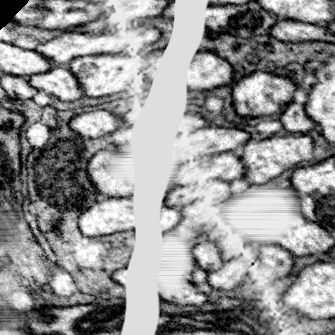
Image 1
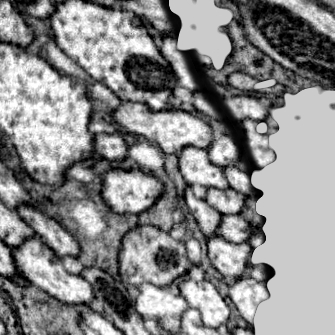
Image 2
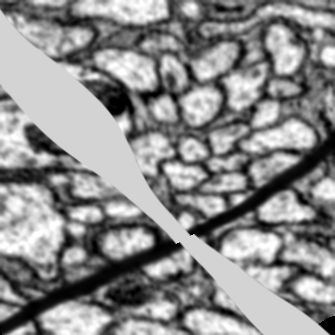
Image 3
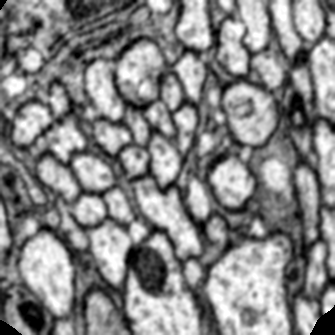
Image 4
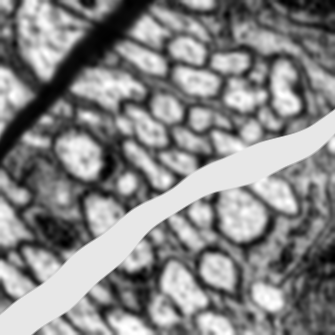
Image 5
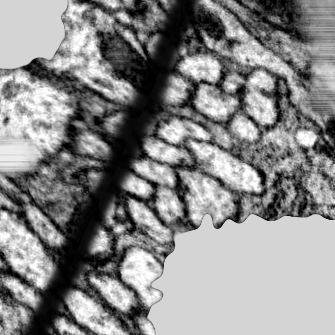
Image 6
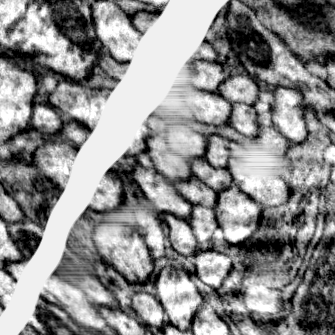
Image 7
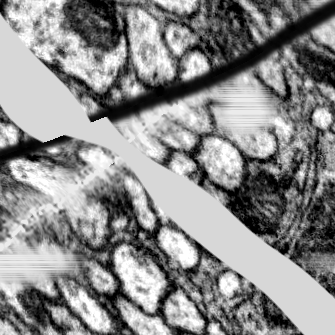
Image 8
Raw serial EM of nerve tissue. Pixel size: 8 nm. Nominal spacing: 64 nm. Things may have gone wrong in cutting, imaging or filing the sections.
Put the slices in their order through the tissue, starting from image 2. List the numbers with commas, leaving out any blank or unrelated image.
2, 4, 3, 5, 6, 7, 8, 1

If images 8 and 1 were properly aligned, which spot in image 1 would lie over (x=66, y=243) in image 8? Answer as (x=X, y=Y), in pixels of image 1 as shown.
(x=166, y=31)

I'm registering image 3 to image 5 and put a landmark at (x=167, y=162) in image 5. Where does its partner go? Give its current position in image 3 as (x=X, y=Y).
(x=203, y=189)

